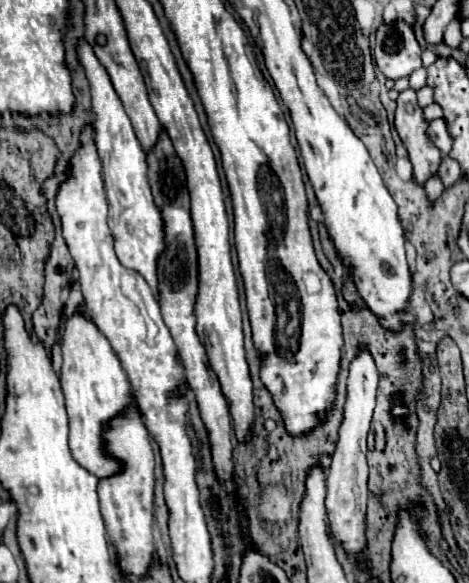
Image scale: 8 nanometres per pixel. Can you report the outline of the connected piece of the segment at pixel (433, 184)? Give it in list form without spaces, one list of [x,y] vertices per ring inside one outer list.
[[[432,174],[432,176],[428,178],[428,182],[424,184],[424,188],[426,188],[426,194],[428,194],[430,202],[434,202],[434,198],[438,198],[438,194],[442,194],[444,184],[442,184],[442,180],[440,180],[438,174]]]

